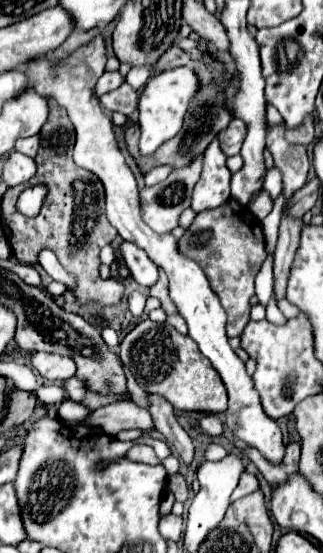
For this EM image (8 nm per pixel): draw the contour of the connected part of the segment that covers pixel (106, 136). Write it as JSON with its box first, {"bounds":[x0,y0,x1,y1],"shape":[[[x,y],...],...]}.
{"bounds":[24,34,284,464],"shape":[[[98,34],[90,44],[82,46],[72,54],[68,60],[62,60],[58,66],[52,66],[46,56],[36,58],[36,62],[30,62],[30,66],[24,68],[28,80],[34,84],[38,94],[44,94],[46,98],[56,98],[66,110],[68,118],[72,120],[76,128],[76,144],[74,144],[74,162],[92,174],[96,174],[104,188],[106,188],[106,214],[110,224],[118,230],[118,234],[136,246],[140,246],[148,258],[158,264],[168,280],[170,280],[170,298],[176,304],[178,312],[186,318],[188,334],[190,338],[200,346],[200,352],[212,362],[212,366],[218,370],[226,390],[228,390],[228,410],[226,410],[226,424],[232,430],[232,434],[254,448],[258,448],[272,464],[278,464],[284,456],[284,444],[282,444],[282,432],[278,424],[268,418],[260,406],[260,396],[256,394],[256,388],[252,386],[252,378],[246,374],[244,362],[234,354],[234,350],[228,344],[226,336],[226,312],[218,300],[218,296],[212,292],[210,282],[204,274],[204,270],[178,250],[178,240],[172,234],[156,234],[144,220],[142,220],[142,206],[138,196],[136,180],[126,166],[126,160],[118,148],[112,120],[102,114],[100,102],[94,94],[94,86],[98,78],[104,74],[106,66],[106,46],[102,34]]]}

